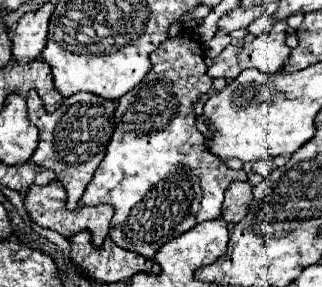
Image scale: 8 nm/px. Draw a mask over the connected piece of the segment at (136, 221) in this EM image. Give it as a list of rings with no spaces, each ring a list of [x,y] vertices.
[[[182,30],[176,38],[168,38],[152,52],[152,70],[148,76],[118,100],[114,136],[110,138],[106,156],[80,200],[86,206],[112,204],[114,218],[110,222],[110,238],[122,248],[134,250],[148,258],[152,258],[162,244],[180,236],[192,226],[218,218],[226,188],[232,182],[246,180],[244,170],[232,170],[222,160],[216,160],[212,152],[208,152],[202,134],[196,128],[194,104],[212,88],[212,78],[206,74],[208,66],[204,58],[204,46],[198,42],[196,34],[188,30]]]

